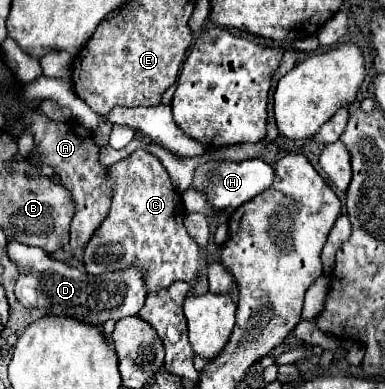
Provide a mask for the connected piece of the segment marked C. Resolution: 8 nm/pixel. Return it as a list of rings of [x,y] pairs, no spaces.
[[[139,148],[127,158],[115,162],[109,166],[109,182],[113,182],[113,196],[111,196],[111,208],[103,224],[95,230],[89,244],[85,246],[85,270],[89,274],[105,274],[105,272],[117,272],[135,266],[143,272],[143,282],[147,288],[147,294],[155,294],[167,286],[171,286],[177,280],[193,282],[199,278],[201,270],[207,268],[207,248],[201,248],[185,230],[183,226],[183,206],[181,206],[181,194],[171,184],[171,178],[157,156],[151,152]]]

